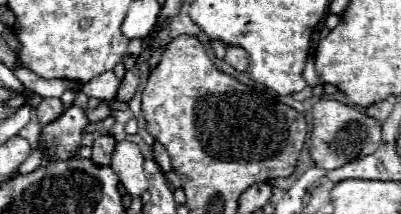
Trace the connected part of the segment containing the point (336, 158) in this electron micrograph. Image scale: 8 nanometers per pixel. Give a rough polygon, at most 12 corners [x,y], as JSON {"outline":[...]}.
{"outline":[[334,100],[312,108],[318,168],[370,156],[380,122]]}

